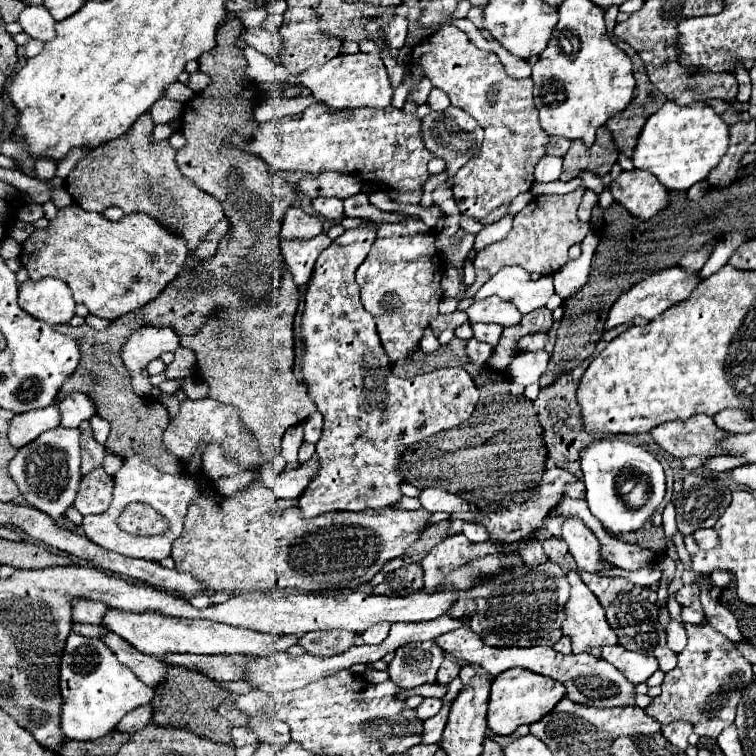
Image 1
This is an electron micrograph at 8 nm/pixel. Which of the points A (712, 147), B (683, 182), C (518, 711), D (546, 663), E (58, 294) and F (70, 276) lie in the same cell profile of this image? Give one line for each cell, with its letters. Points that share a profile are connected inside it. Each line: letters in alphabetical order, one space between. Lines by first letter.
A B
C
D
E
F

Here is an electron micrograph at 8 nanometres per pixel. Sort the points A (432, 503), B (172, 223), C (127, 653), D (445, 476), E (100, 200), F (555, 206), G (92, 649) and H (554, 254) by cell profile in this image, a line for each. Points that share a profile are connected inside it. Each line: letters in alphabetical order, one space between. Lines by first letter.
A
B E
C
D
F H
G

